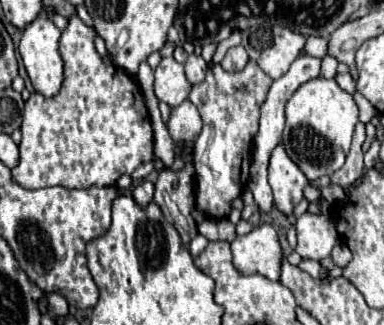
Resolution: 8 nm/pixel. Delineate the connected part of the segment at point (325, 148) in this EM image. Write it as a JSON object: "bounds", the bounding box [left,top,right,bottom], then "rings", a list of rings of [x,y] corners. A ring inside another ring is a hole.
{"bounds":[282,78,358,180],"rings":[[[312,78],[304,82],[286,102],[286,128],[282,144],[290,160],[302,168],[308,180],[320,178],[324,174],[330,176],[344,164],[356,122],[358,106],[354,98],[338,88],[334,78]]]}

